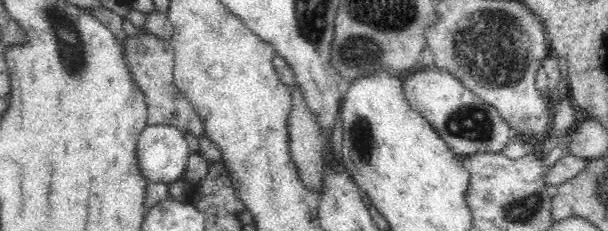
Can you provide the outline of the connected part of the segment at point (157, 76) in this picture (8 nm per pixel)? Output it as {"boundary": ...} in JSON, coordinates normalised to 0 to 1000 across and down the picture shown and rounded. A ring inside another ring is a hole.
{"boundary":[[[237,121],[217,156],[204,165],[204,208],[211,225],[211,268],[217,294],[217,338],[237,398],[243,433],[243,537],[247,545],[286,545],[299,563],[303,580],[316,580],[319,597],[342,589],[336,563],[336,528],[329,502],[316,476],[316,459],[303,433],[303,416],[293,398],[286,294],[289,294],[289,216],[283,208],[280,173],[260,165],[257,147],[243,147]]]}

